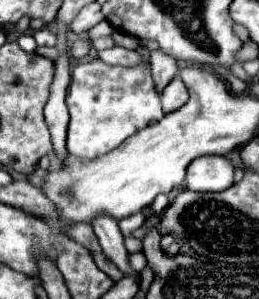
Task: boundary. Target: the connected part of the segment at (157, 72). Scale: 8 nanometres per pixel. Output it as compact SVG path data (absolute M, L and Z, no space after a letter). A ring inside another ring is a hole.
M162 49L150 51L148 61L150 61L150 67L152 67L154 83L156 83L158 91L162 91L162 89L170 83L170 79L176 75L176 71L178 71L178 61L176 61L172 55L164 53Z

